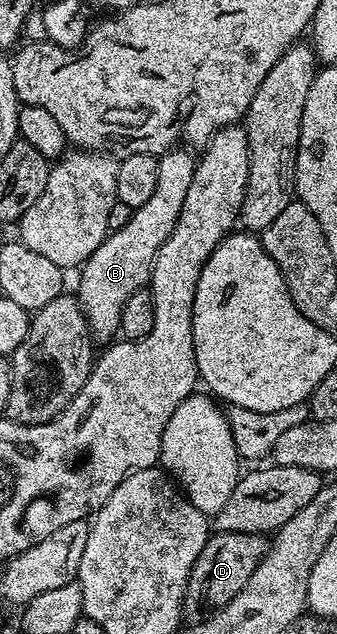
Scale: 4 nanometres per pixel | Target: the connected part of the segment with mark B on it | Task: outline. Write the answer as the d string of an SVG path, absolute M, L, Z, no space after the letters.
M177 146L156 157L158 181L148 189L149 197L134 207L131 222L127 222L123 230L110 232L99 250L95 250L95 254L80 265L81 277L77 280L75 295L89 323L89 331L98 341L112 341L120 333L123 305L131 294L148 285L159 246L171 238L171 230L175 230L175 222L179 222L183 201L187 198L187 189L191 186L197 165L195 156L184 150L189 151Z

